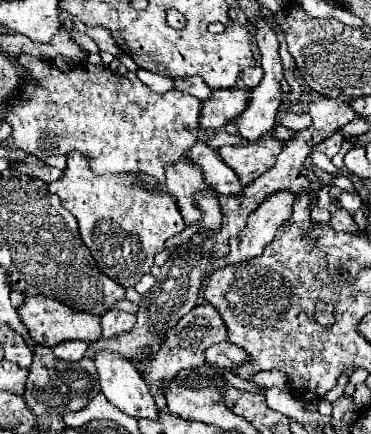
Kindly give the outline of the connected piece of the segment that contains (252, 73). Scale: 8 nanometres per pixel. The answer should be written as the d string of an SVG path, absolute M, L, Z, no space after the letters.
M259 66L247 68L247 70L241 72L241 80L243 80L243 84L245 84L249 90L255 88L255 86L261 82L261 78L263 78L263 68L259 68Z

